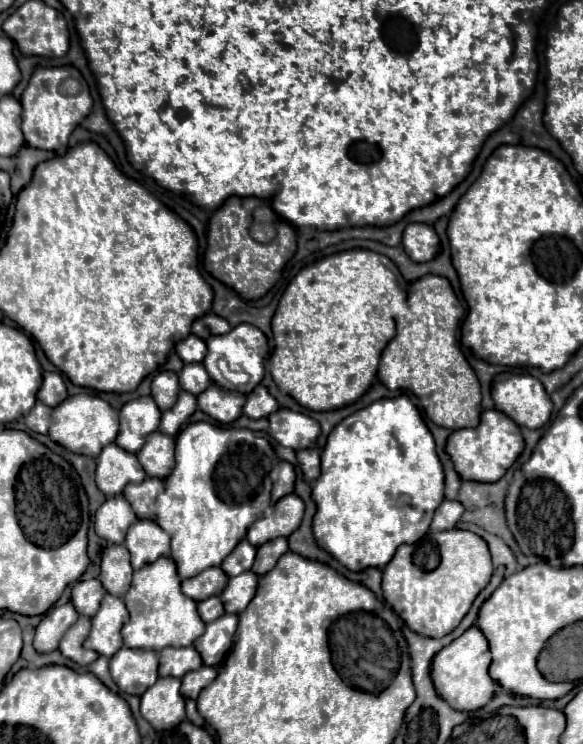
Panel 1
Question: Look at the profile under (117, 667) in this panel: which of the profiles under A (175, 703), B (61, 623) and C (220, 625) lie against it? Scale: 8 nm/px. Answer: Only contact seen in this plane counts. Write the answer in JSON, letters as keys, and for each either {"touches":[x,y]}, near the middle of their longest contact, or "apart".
{"A":{"touches":[149,686]},"B":"apart","C":"apart"}

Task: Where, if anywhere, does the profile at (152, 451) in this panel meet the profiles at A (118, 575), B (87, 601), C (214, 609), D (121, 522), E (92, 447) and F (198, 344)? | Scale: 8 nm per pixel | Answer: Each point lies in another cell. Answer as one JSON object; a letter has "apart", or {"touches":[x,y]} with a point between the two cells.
{"A":"apart","B":"apart","C":"apart","D":"apart","E":"apart","F":"apart"}

